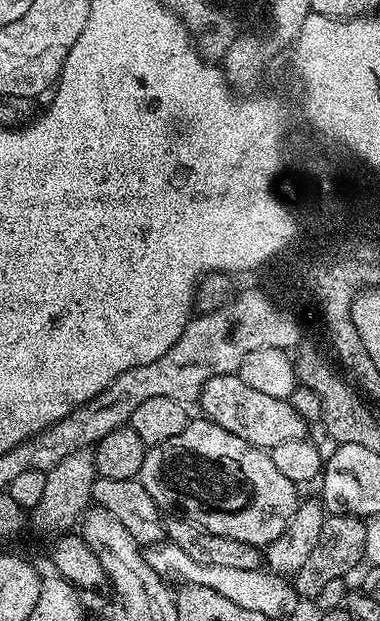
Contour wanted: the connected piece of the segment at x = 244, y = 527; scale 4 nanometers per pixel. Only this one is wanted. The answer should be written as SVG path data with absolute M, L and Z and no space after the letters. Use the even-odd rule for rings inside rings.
M189 421L188 427L178 436L170 436L170 440L151 447L144 455L138 481L144 485L146 492L150 492L161 511L175 512L179 517L187 518L192 524L218 536L267 548L286 532L296 512L297 483L286 480L286 476L278 472L269 451L259 450L254 444L242 440L242 436L234 436L234 432L226 432L226 428L218 424L199 421Z

